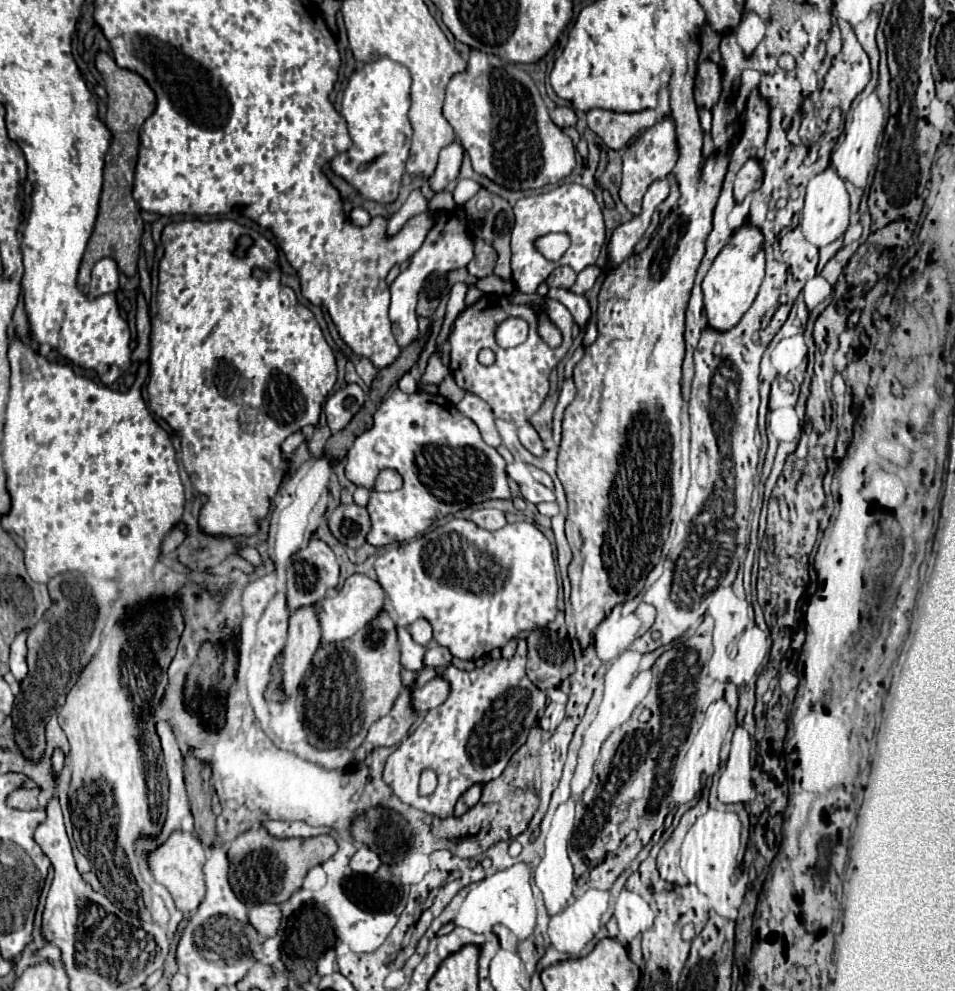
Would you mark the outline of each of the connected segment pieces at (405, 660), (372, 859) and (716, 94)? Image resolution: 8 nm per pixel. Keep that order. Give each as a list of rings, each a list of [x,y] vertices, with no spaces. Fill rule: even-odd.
[[[398,627],[398,641],[400,641],[400,651],[402,651],[402,667],[408,671],[420,671],[424,667],[422,659],[424,659],[426,649],[418,645],[404,627]]]
[[[360,847],[356,851],[356,855],[350,859],[350,869],[354,873],[366,873],[366,875],[374,875],[376,869],[380,867],[380,859],[374,851],[370,851],[368,847]]]
[[[710,59],[702,61],[698,65],[698,73],[696,73],[696,87],[694,87],[694,97],[696,97],[696,105],[702,109],[712,109],[716,105],[716,101],[720,99],[720,91],[722,91],[722,77],[720,77],[720,67],[716,63],[712,63]]]

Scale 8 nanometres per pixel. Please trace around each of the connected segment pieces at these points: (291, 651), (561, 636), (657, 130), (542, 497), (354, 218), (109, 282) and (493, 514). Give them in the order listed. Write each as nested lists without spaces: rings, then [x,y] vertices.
[[[302,607],[300,611],[294,611],[290,615],[288,639],[282,651],[284,697],[290,697],[298,689],[318,647],[320,647],[320,623],[316,619],[316,609]]]
[[[550,623],[528,637],[528,677],[538,689],[558,687],[574,671],[574,653],[562,623]]]
[[[662,119],[660,123],[656,123],[654,127],[646,129],[644,133],[640,133],[624,151],[622,155],[624,161],[624,179],[622,179],[622,187],[620,187],[620,197],[624,201],[624,205],[638,215],[640,213],[640,203],[642,197],[646,193],[646,189],[662,179],[668,177],[670,171],[674,169],[676,161],[678,161],[678,143],[676,143],[676,131],[674,131],[674,123],[670,119]]]
[[[534,481],[530,485],[522,485],[522,497],[534,505],[538,505],[542,501],[554,501],[554,493],[538,481]]]
[[[356,207],[356,209],[352,209],[352,213],[350,213],[350,221],[352,221],[354,225],[358,225],[358,227],[368,225],[370,219],[372,219],[372,217],[370,217],[368,211],[364,211],[362,207]]]
[[[104,257],[100,259],[92,269],[92,281],[90,281],[90,295],[100,297],[104,293],[112,293],[118,289],[118,265],[114,259]]]
[[[478,509],[468,517],[472,523],[476,523],[482,529],[500,529],[506,525],[506,517],[498,509]]]

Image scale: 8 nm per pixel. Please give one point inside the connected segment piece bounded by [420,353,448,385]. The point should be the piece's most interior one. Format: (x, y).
(435, 372)

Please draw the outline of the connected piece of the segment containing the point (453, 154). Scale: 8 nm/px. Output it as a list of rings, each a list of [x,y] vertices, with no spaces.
[[[458,141],[450,143],[448,147],[444,147],[444,151],[440,151],[438,165],[436,165],[434,173],[428,177],[428,185],[434,193],[446,189],[458,177],[462,155],[464,155],[464,151]]]

